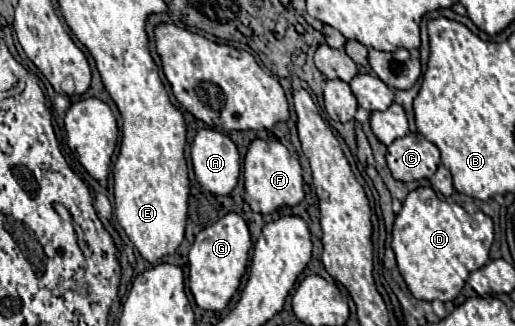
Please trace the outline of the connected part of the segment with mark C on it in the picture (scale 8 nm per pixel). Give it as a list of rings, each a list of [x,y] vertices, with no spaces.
[[[406,134],[388,146],[386,162],[400,182],[432,178],[440,166],[440,150],[422,134]]]

